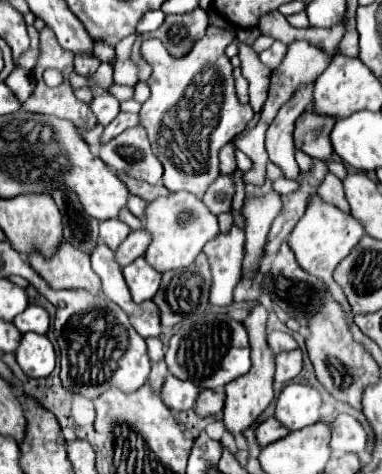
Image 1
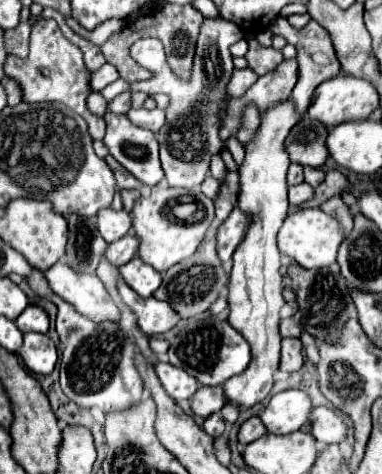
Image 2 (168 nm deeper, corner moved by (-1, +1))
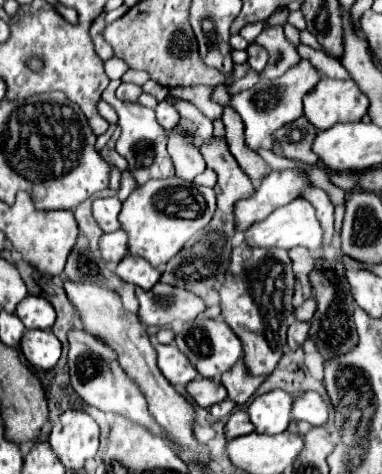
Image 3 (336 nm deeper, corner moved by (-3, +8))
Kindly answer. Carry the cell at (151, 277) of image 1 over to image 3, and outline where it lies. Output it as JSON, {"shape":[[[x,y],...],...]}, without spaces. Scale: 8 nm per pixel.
{"shape":[[[140,256],[122,258],[118,262],[118,266],[116,266],[116,274],[126,284],[140,286],[142,290],[150,290],[160,280],[160,272],[152,264],[148,264],[144,258],[140,258]]]}

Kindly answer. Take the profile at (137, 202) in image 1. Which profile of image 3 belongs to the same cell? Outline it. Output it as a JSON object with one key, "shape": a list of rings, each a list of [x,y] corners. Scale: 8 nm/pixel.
{"shape":[[[128,170],[122,172],[122,178],[120,178],[120,190],[118,190],[118,198],[124,202],[128,198],[128,194],[136,188],[136,182],[132,180],[132,174]]]}

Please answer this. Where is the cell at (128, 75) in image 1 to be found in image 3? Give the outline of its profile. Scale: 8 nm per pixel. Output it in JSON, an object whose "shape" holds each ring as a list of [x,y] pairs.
{"shape":[[[112,80],[108,84],[108,88],[104,90],[104,94],[102,94],[102,100],[106,100],[120,116],[118,124],[122,128],[122,134],[120,134],[120,138],[116,142],[116,150],[118,150],[120,156],[124,156],[128,160],[128,172],[134,176],[138,186],[142,186],[142,184],[146,184],[148,180],[154,180],[154,178],[170,178],[170,176],[174,176],[174,166],[172,166],[170,154],[166,150],[168,132],[158,124],[154,110],[148,110],[146,106],[140,106],[138,102],[122,102],[122,100],[118,100],[114,96],[118,86],[120,86],[120,80]]]}

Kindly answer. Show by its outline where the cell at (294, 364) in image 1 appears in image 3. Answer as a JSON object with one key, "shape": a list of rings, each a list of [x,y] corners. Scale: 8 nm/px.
{"shape":[[[294,322],[290,324],[288,328],[288,348],[290,350],[296,350],[304,344],[304,340],[308,340],[308,330],[310,330],[310,324],[308,322]]]}

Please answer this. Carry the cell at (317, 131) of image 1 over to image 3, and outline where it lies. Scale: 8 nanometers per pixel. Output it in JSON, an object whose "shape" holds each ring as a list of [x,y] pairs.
{"shape":[[[302,116],[286,126],[282,126],[274,134],[272,152],[284,156],[288,160],[298,160],[304,164],[318,164],[318,156],[312,152],[312,140],[316,136],[316,128]]]}

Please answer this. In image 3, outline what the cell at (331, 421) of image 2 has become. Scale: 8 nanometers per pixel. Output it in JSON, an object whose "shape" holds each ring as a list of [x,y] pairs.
{"shape":[[[302,392],[292,402],[292,416],[294,420],[306,420],[312,426],[324,426],[330,418],[328,406],[324,404],[322,396],[318,392]]]}

